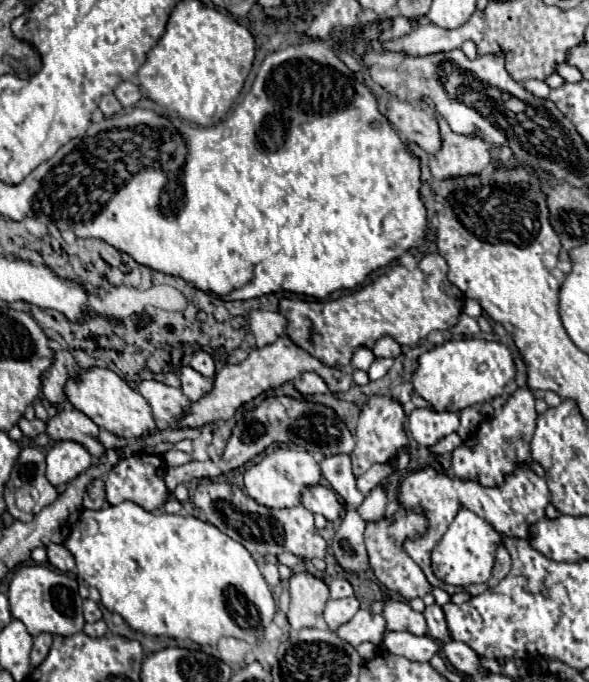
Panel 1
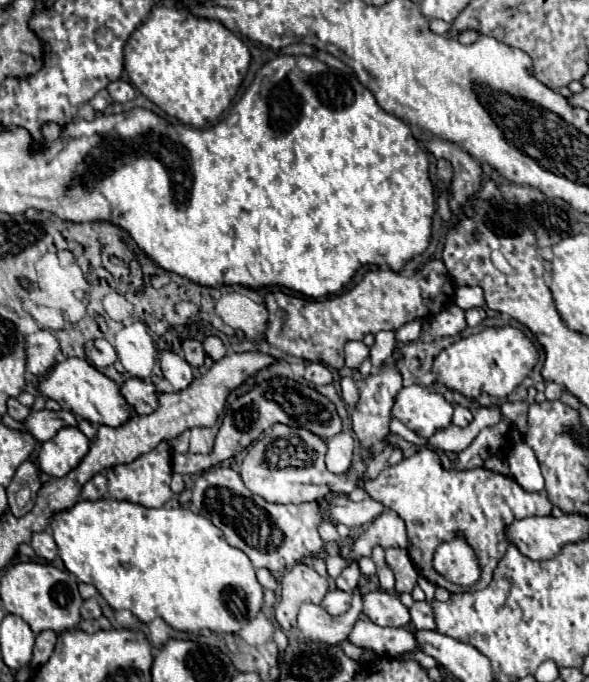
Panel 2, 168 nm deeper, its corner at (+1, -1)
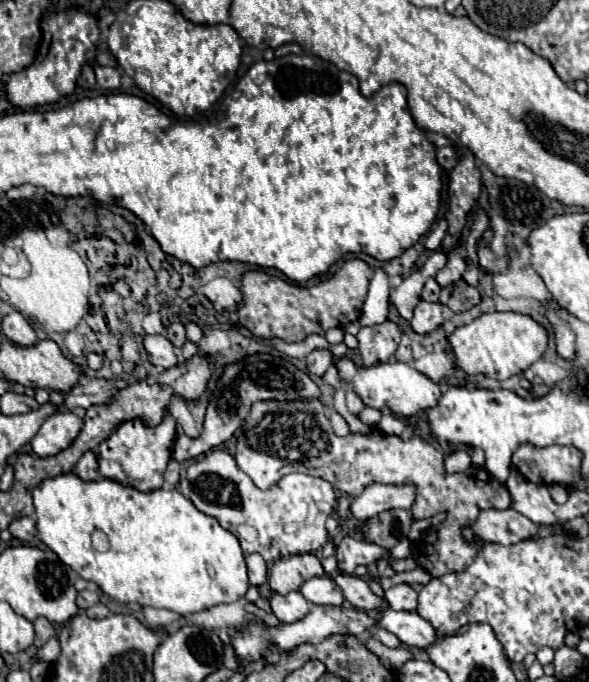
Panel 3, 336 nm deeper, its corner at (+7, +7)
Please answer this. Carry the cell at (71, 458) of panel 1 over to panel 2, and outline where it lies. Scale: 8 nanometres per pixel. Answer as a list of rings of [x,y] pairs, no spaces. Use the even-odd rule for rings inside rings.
[[[66,427],[54,435],[54,439],[42,443],[40,455],[38,455],[38,467],[50,475],[50,477],[64,477],[74,467],[80,465],[80,461],[90,451],[90,439],[76,427]]]

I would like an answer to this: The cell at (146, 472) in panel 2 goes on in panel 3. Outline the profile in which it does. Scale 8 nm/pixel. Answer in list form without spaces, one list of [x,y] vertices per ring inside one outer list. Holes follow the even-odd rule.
[[[166,409],[164,419],[156,425],[150,427],[146,425],[142,419],[130,419],[130,421],[122,421],[116,431],[98,445],[98,471],[102,473],[102,477],[108,479],[116,479],[120,483],[128,483],[130,487],[136,487],[140,491],[152,491],[152,487],[164,487],[164,471],[166,465],[172,457],[172,443],[176,437],[176,419],[170,415],[170,411]]]

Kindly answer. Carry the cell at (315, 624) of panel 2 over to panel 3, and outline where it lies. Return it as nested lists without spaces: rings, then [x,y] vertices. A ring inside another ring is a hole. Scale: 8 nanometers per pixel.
[[[272,591],[272,595],[270,595],[270,607],[272,607],[272,613],[280,621],[294,623],[296,619],[302,619],[308,613],[310,603],[298,591],[292,591],[288,595],[280,595],[280,593]]]

